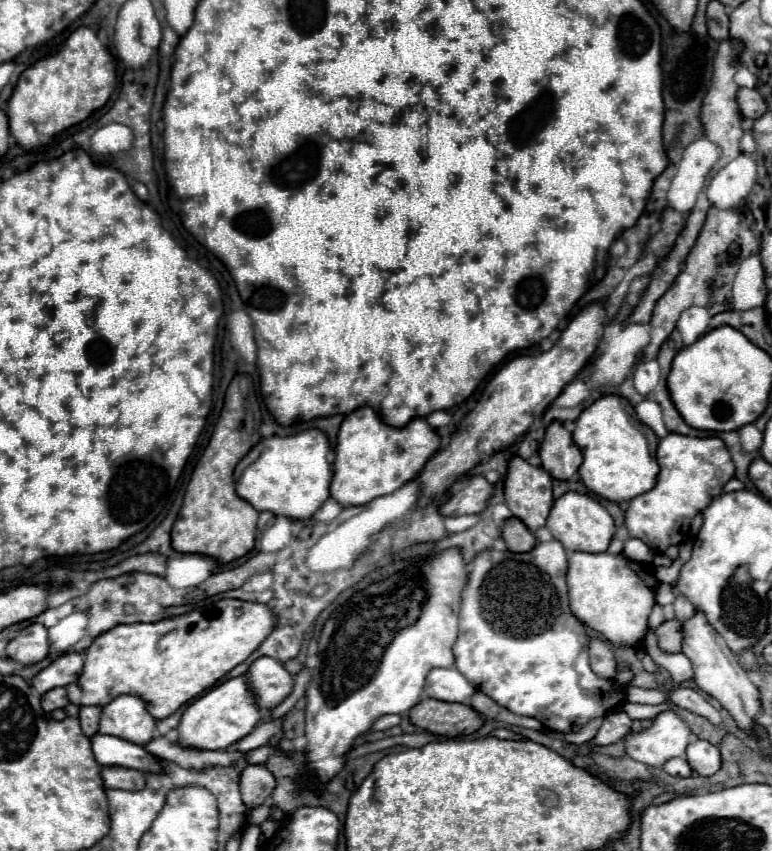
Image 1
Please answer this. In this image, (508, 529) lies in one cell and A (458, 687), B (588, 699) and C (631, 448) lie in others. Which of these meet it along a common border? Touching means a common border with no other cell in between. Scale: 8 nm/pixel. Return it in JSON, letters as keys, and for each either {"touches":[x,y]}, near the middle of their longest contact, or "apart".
{"A":"apart","B":{"touches":[524,551]},"C":"apart"}

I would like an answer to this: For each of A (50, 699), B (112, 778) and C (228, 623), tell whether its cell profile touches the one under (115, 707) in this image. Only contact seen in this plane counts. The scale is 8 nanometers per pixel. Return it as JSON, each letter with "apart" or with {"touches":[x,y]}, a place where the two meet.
{"A":"apart","B":"apart","C":{"touches":[139,697]}}

